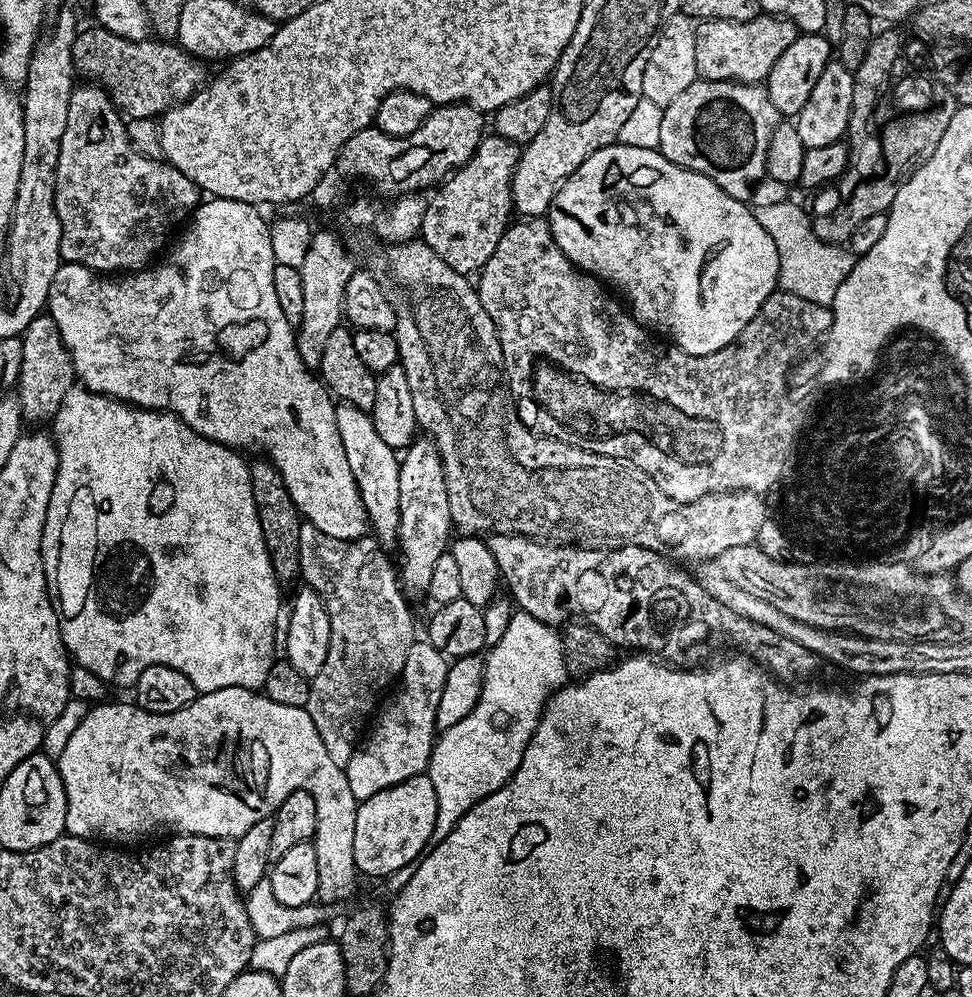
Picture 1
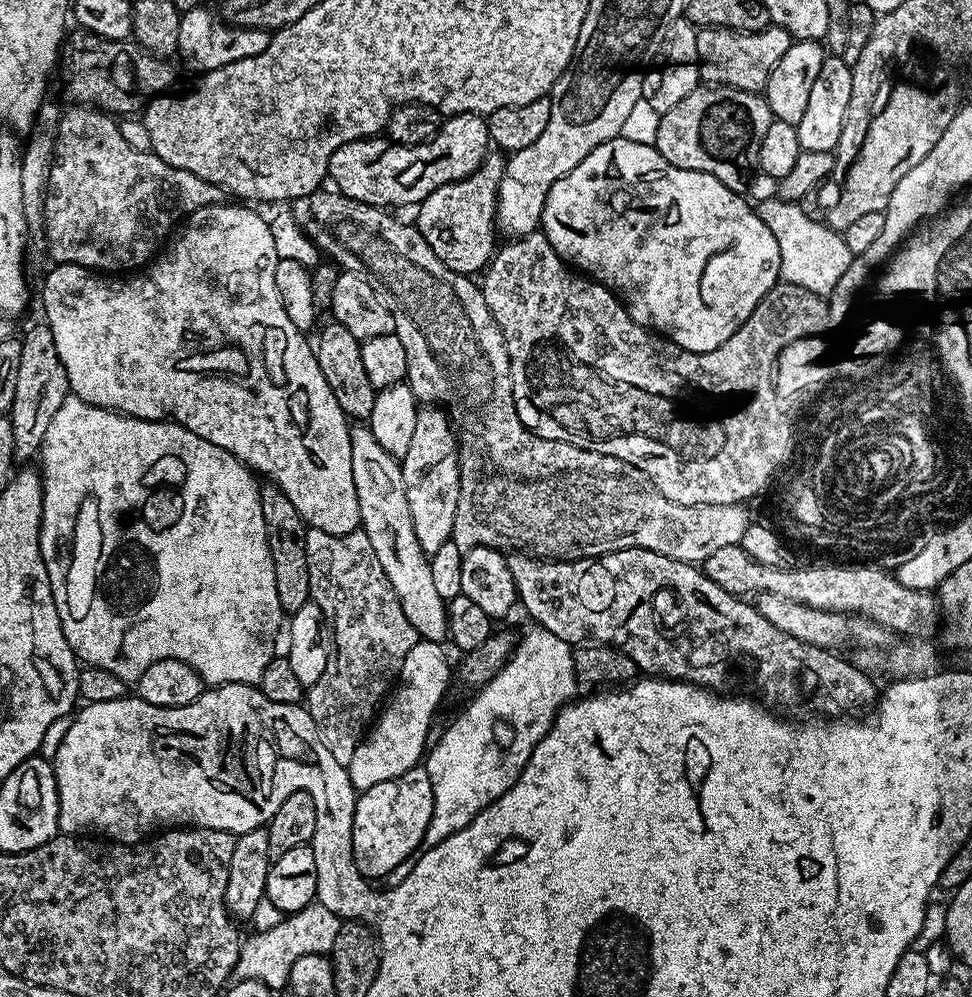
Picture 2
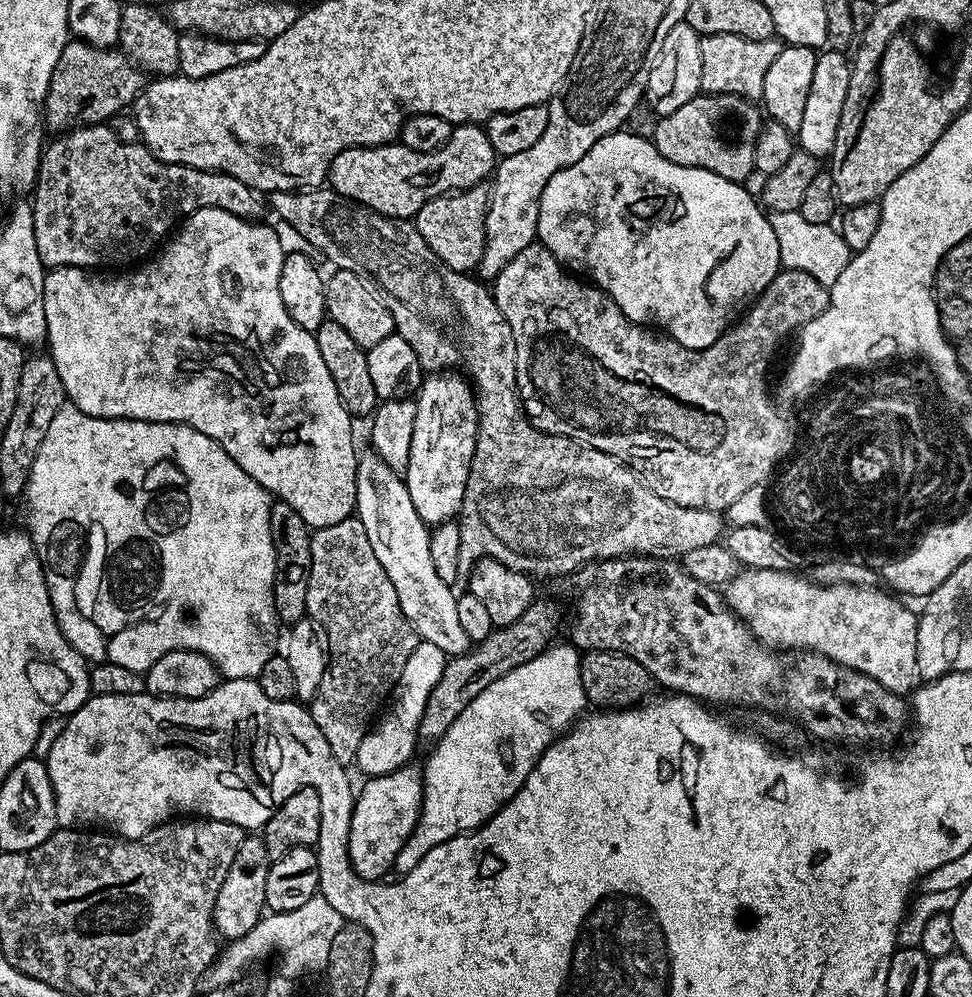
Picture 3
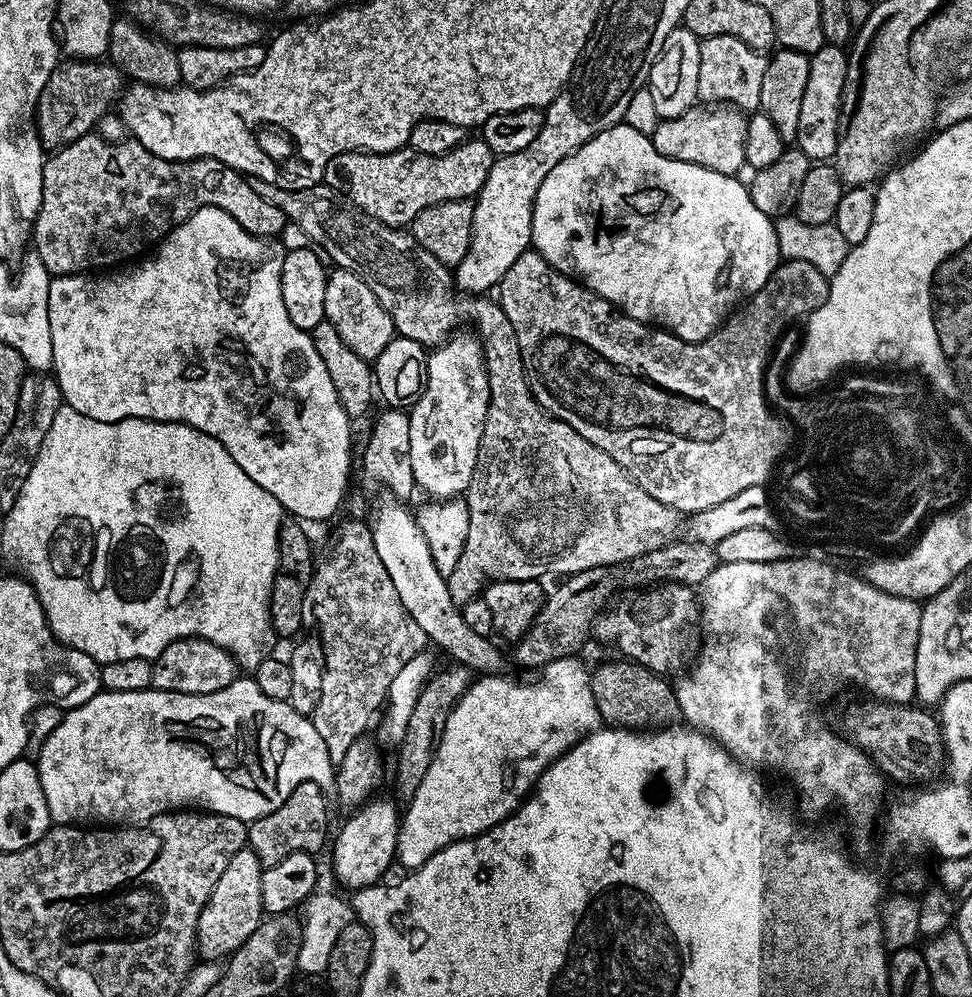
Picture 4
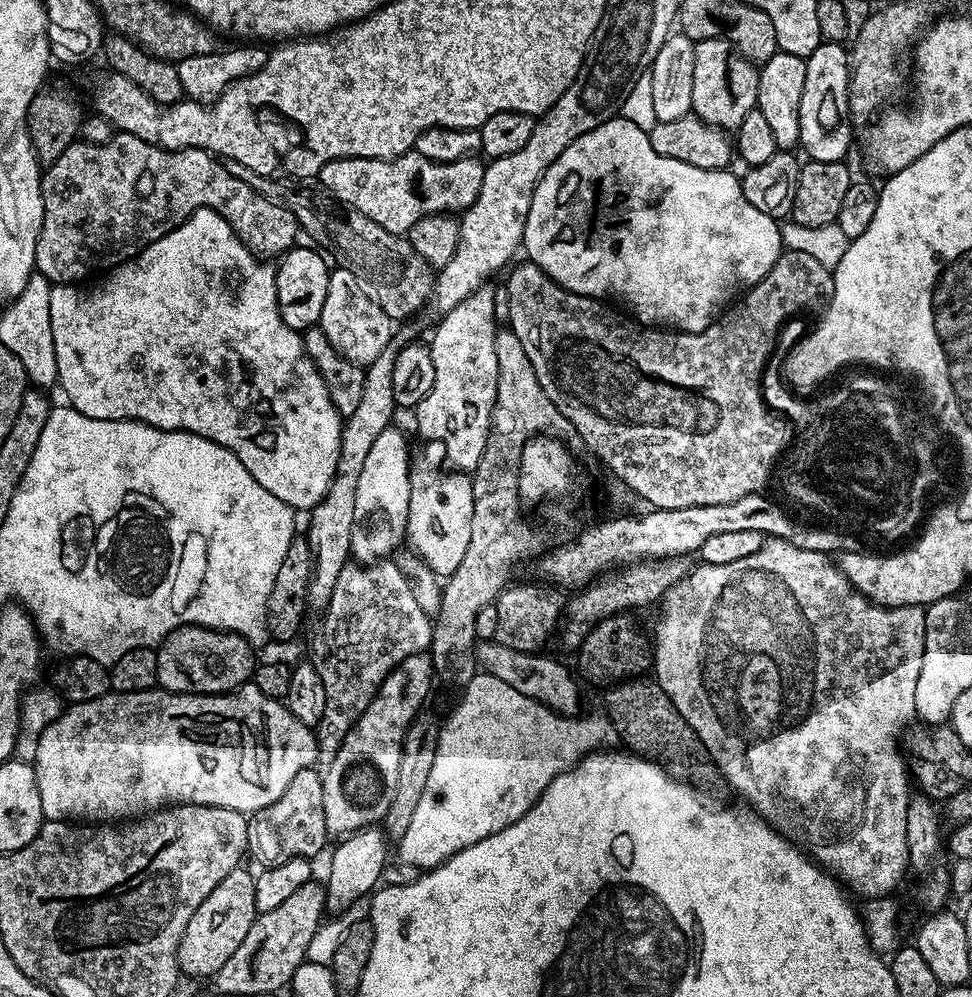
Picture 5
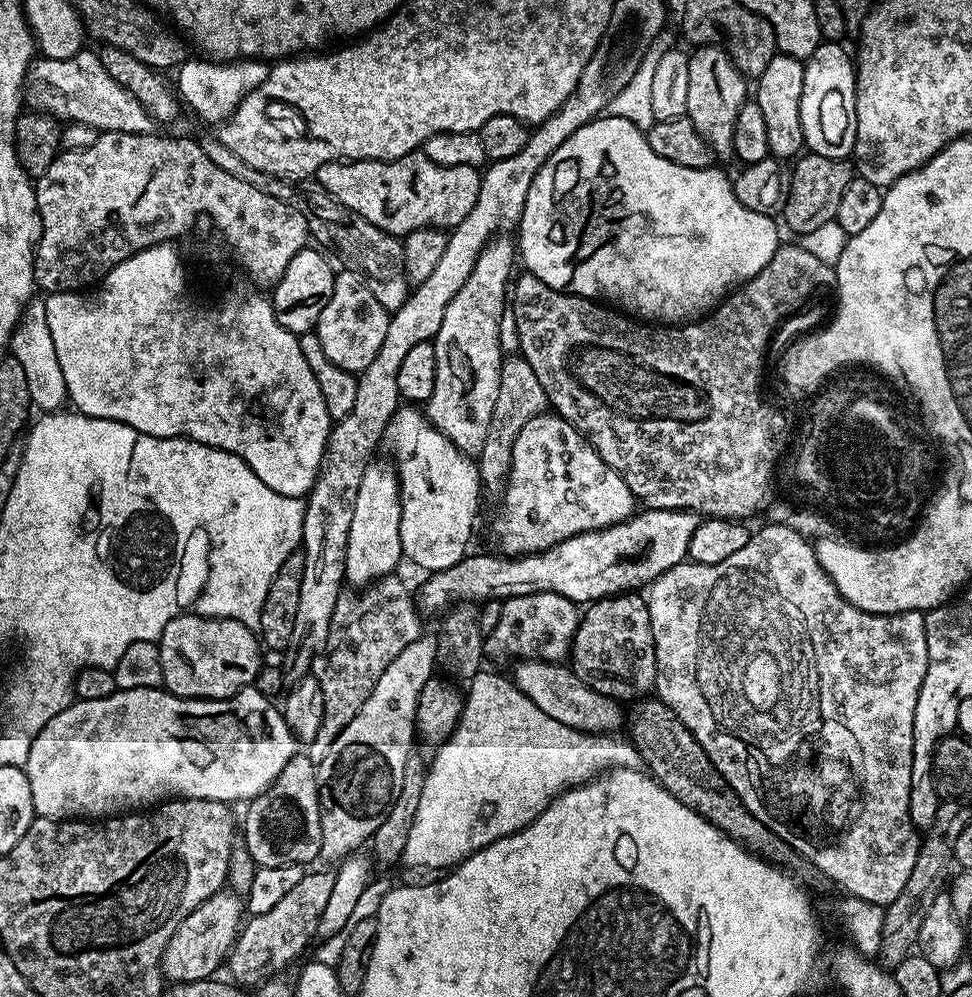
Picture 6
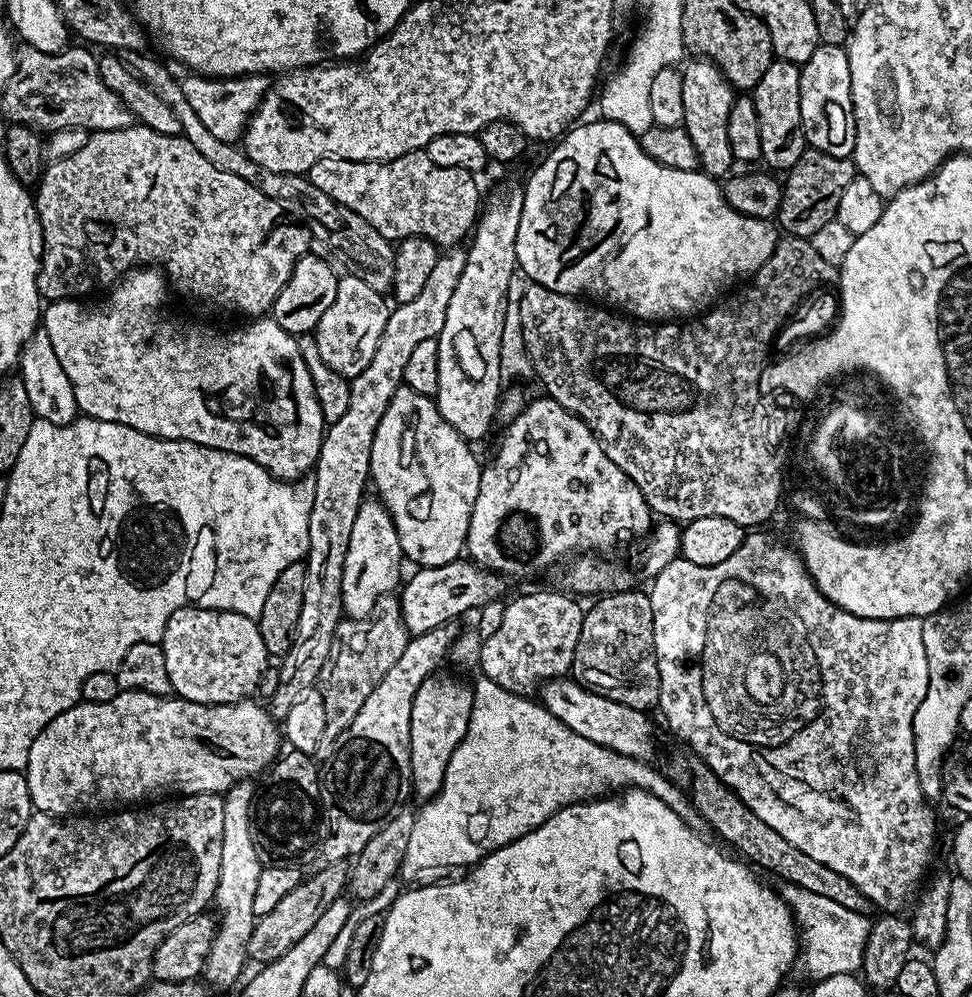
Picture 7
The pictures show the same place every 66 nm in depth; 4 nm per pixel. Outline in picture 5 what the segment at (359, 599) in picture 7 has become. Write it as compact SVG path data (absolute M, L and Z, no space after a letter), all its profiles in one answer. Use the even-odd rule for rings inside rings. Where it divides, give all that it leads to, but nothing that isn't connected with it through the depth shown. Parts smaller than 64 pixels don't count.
M389 426L378 434L362 466L362 475L358 477L358 491L354 497L353 561L363 565L375 564L381 558L391 557L388 555L399 544L405 543L410 514L411 473L408 440L396 426Z

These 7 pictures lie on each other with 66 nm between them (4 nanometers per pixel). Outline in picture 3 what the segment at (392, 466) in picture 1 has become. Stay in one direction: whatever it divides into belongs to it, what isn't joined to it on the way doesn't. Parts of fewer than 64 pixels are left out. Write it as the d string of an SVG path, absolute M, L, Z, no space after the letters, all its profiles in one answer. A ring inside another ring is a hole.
M371 450L361 451L356 461L356 510L355 515L362 522L362 526L366 526L366 538L370 538L370 546L374 546L374 558L378 558L378 562L382 562L382 570L386 570L386 578L390 578L390 582L394 582L394 590L398 594L398 602L402 606L402 614L406 614L406 618L410 622L410 626L417 634L420 640L432 642L438 646L439 650L445 652L448 658L462 654L468 651L470 641L466 638L466 630L462 630L462 626L458 622L458 606L456 605L457 593L446 582L442 582L442 578L438 578L437 572L434 571L434 558L430 554L430 528L425 524L424 519L418 514L418 510L414 510L414 502L410 502L410 494L405 477L401 473L390 470L390 466L386 466L386 462L380 460L380 455Z

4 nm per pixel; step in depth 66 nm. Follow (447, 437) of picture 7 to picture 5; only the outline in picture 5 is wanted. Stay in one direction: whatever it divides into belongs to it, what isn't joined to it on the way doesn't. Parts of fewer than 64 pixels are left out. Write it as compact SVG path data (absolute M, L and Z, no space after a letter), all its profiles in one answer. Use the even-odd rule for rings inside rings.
M428 442L423 446L425 448L410 460L412 473L406 544L437 578L447 578L462 566L466 546L470 546L470 518L474 514L472 477L468 474L443 476L439 468L446 460L444 445Z

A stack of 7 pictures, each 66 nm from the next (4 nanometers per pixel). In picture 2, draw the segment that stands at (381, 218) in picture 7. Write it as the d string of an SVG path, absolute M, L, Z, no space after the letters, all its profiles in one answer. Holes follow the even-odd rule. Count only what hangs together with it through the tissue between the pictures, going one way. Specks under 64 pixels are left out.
M457 112L449 115L436 137L425 144L406 146L387 138L365 138L338 146L328 163L327 179L336 183L335 191L376 208L388 210L391 204L419 206L438 186L474 174L489 151L487 119L478 112Z

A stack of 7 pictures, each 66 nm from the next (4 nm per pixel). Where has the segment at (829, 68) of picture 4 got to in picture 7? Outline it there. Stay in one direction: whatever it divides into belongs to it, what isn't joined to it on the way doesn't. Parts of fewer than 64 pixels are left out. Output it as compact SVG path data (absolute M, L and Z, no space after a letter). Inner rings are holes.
M819 44L800 70L804 139L811 147L831 156L851 157L856 141L850 90L850 62L847 47Z

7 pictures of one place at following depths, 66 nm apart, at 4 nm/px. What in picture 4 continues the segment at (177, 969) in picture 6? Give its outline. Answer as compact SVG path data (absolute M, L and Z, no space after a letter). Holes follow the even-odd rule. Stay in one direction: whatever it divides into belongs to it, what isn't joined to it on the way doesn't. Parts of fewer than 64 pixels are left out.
M245 846L230 858L226 870L222 870L222 878L214 886L202 914L198 918L196 942L198 956L204 962L220 962L237 952L247 942L250 935L265 917L262 902L261 874L263 864L251 848Z

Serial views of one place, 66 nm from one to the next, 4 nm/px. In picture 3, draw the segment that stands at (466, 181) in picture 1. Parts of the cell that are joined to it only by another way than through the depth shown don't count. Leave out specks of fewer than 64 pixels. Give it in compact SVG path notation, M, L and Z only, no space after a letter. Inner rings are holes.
M487 183L476 184L462 192L449 192L446 196L436 196L414 217L414 227L418 234L438 254L438 258L450 270L471 273L477 267L484 253L486 238L486 214L488 213L488 198L490 188Z

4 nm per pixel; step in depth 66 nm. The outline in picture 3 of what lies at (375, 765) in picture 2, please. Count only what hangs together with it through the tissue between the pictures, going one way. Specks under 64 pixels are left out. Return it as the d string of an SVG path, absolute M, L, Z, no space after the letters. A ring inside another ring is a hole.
M417 641L413 653L402 668L402 674L396 680L383 714L375 721L374 726L369 727L367 734L362 738L362 746L358 746L355 767L361 768L365 777L390 774L415 757L412 755L415 754L416 748L418 749L418 722L422 722L426 701L441 678L447 659L445 652L439 650L432 642Z

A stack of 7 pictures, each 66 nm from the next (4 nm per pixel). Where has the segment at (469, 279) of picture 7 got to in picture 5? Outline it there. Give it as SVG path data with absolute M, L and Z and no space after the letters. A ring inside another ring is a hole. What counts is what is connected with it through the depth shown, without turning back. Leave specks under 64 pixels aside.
M481 286L439 317L440 325L430 339L434 358L434 386L414 409L416 428L428 442L444 445L447 463L461 473L471 473L482 458L498 390L496 353L496 292Z

